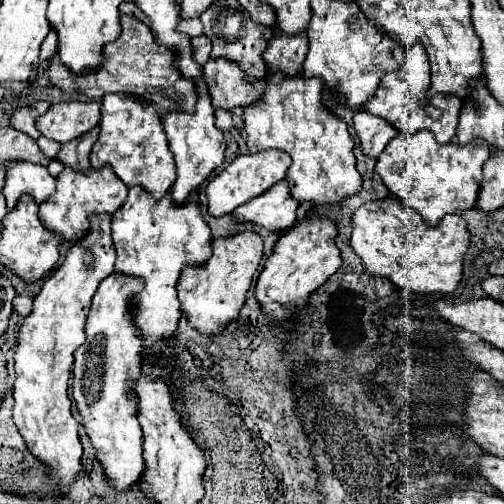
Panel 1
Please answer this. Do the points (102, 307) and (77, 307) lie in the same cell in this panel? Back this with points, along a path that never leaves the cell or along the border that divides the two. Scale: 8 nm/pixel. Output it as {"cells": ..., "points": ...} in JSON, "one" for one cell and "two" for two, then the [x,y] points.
{"cells":"two","points":[[70,387],[74,354],[85,342],[85,325],[93,297],[97,292],[99,283],[114,272]]}

